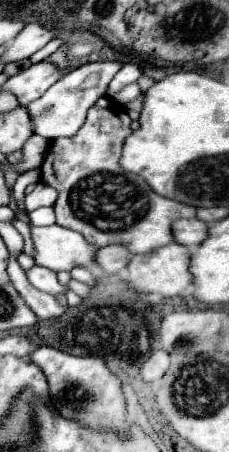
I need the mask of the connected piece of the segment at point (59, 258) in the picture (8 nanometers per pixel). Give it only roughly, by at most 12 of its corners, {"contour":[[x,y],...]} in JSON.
{"contour":[[31,225],[35,263],[55,273],[95,265],[77,231]]}

